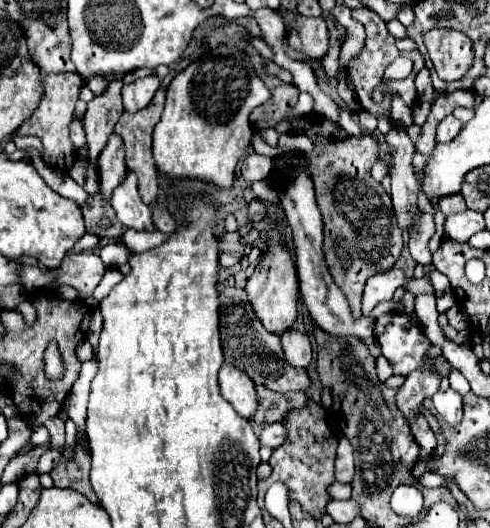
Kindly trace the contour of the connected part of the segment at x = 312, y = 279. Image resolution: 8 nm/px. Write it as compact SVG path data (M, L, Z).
M306 165L298 167L298 177L280 193L282 209L286 215L288 225L292 227L294 233L294 255L296 255L296 269L298 269L298 283L300 283L300 295L316 323L322 331L336 335L336 337L358 337L358 339L368 339L374 335L374 319L370 317L360 317L354 319L350 313L350 305L342 289L334 283L332 275L328 273L328 267L324 263L324 253L322 253L322 219L320 211L316 207L314 199L314 187L308 175Z

